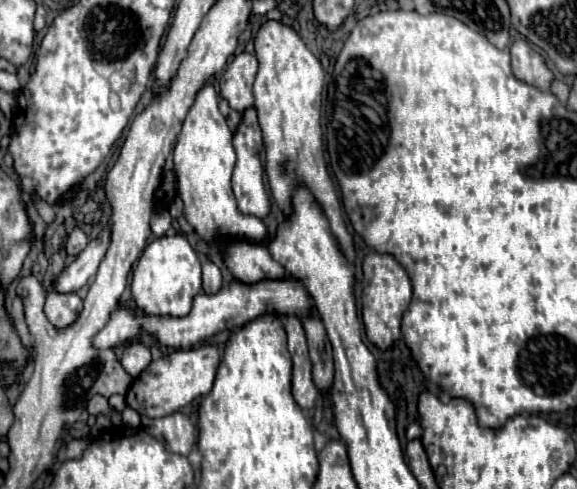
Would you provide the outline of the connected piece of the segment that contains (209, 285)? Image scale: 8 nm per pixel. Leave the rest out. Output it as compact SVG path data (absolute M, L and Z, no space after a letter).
M203 263L203 291L207 295L213 295L221 287L223 287L223 279L221 279L219 267L213 263Z

